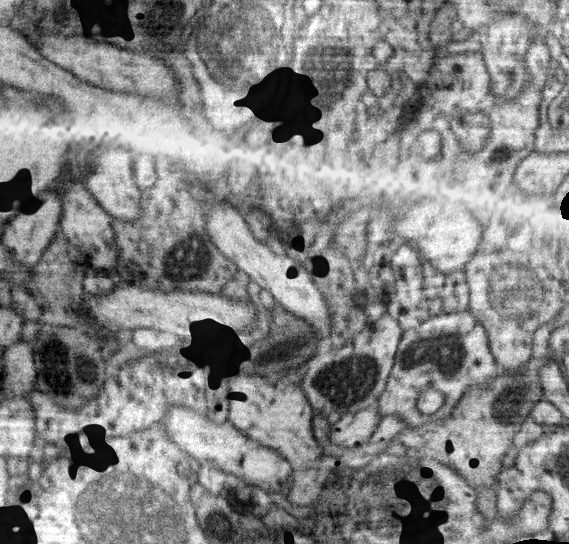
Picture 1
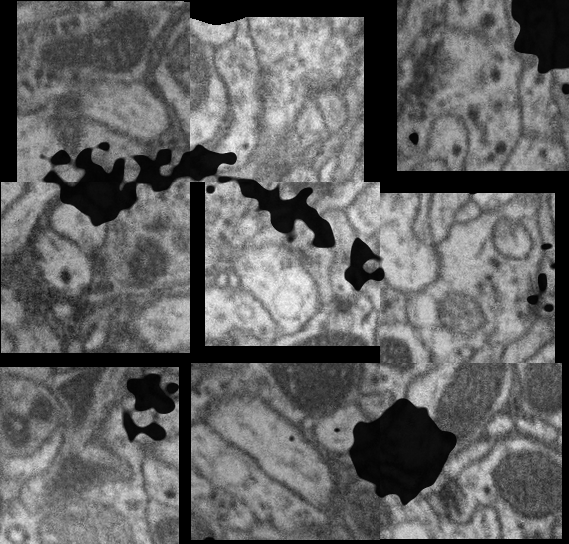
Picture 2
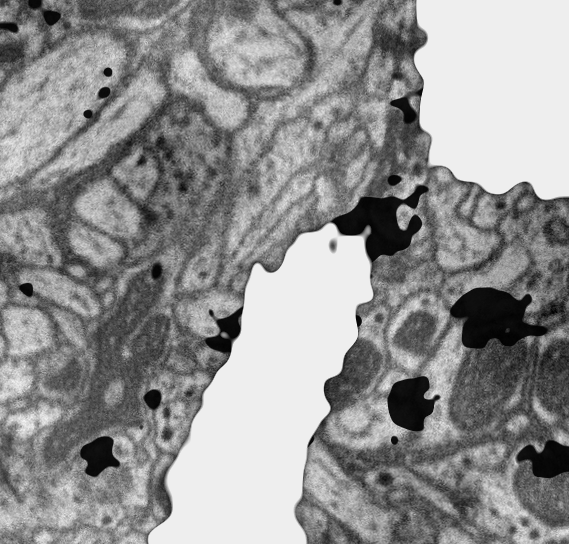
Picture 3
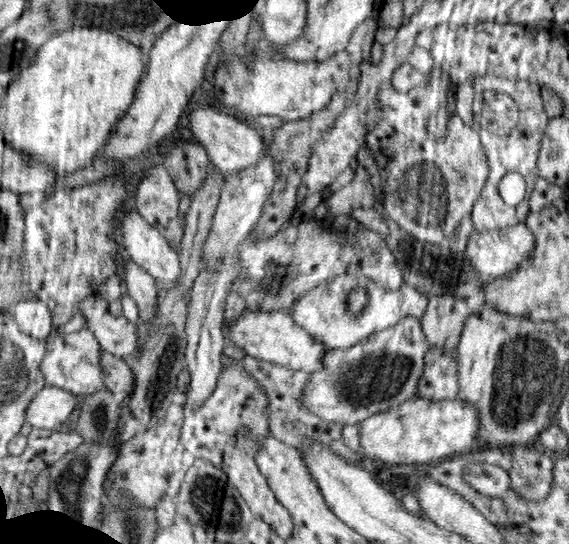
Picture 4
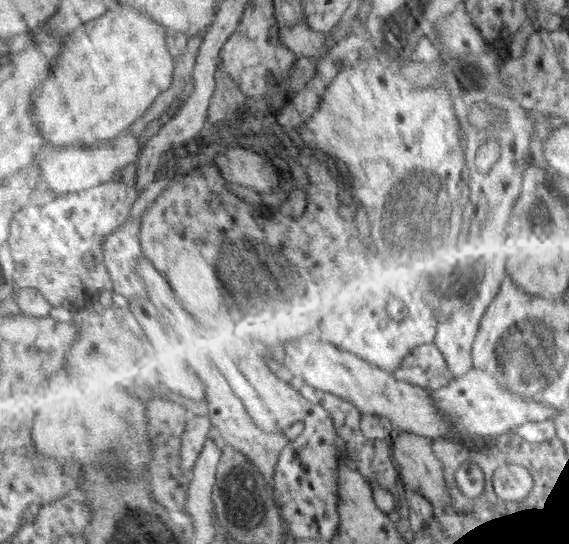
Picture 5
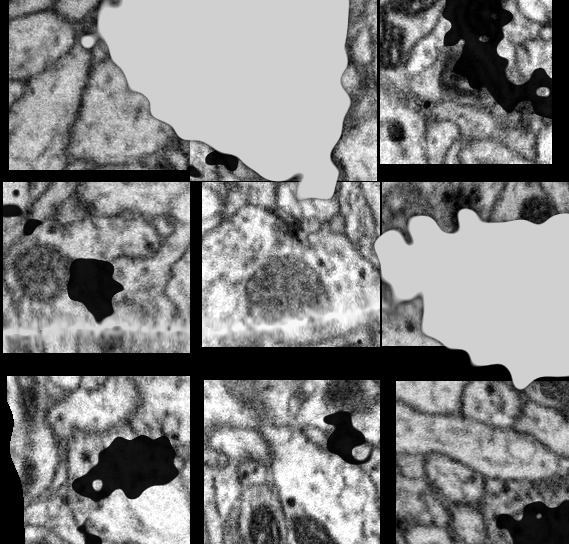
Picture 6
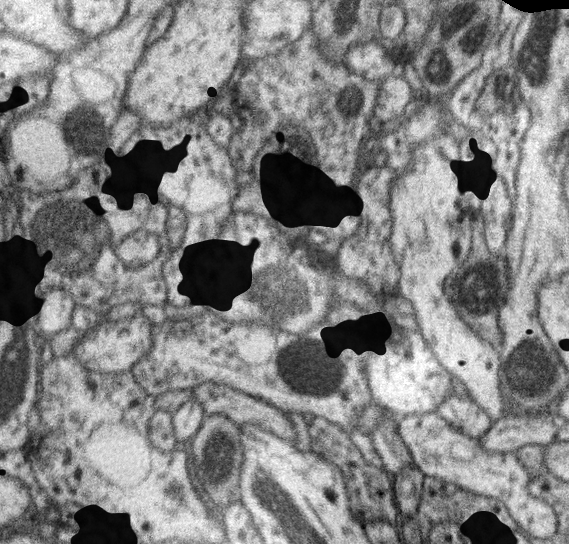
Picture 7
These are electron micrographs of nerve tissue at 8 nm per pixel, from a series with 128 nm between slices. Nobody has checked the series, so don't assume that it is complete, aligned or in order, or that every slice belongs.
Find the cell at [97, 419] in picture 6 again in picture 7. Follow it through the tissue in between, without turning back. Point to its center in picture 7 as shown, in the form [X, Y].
[114, 347]

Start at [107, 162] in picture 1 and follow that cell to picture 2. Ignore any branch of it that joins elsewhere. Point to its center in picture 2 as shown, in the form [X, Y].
[76, 217]

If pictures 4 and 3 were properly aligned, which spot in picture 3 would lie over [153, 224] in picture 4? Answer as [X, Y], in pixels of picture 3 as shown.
[134, 204]

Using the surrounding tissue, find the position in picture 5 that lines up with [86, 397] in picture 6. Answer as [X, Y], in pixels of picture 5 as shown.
[56, 326]

